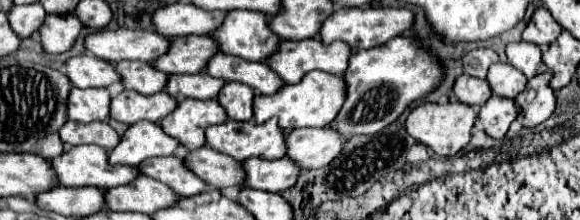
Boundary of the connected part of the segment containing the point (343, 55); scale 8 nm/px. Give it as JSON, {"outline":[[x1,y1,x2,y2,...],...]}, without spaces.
{"outline":[[319,39,281,41,277,51,267,57,267,65,281,77,283,83,299,83,313,69,343,75,349,65,351,49,343,41,323,45]]}

